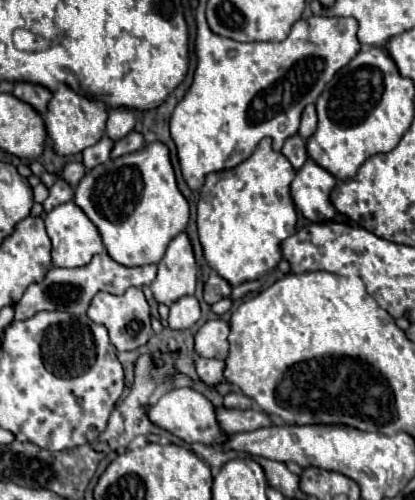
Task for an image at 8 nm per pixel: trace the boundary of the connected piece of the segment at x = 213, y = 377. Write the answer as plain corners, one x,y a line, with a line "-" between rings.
196,357
196,371
200,375
200,379
208,385
208,387
216,387
218,383
224,383
224,361
218,359
204,359
204,357

